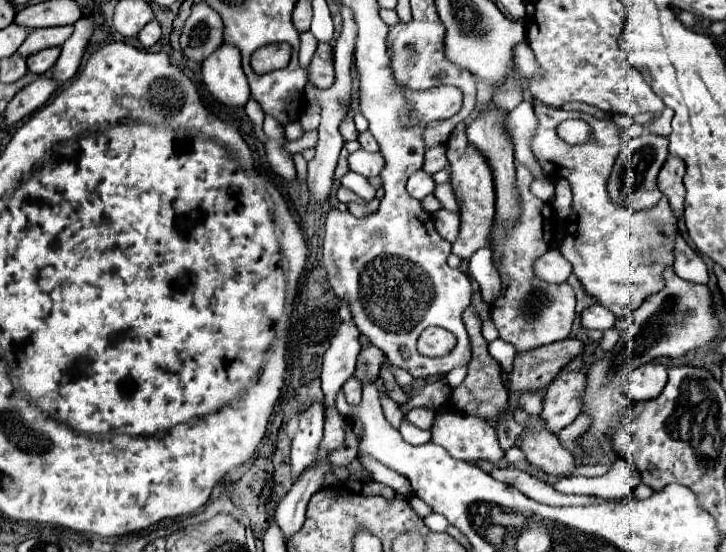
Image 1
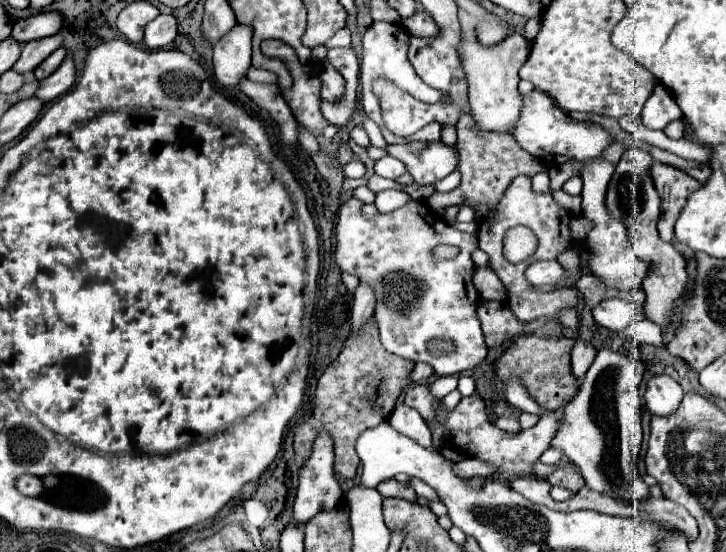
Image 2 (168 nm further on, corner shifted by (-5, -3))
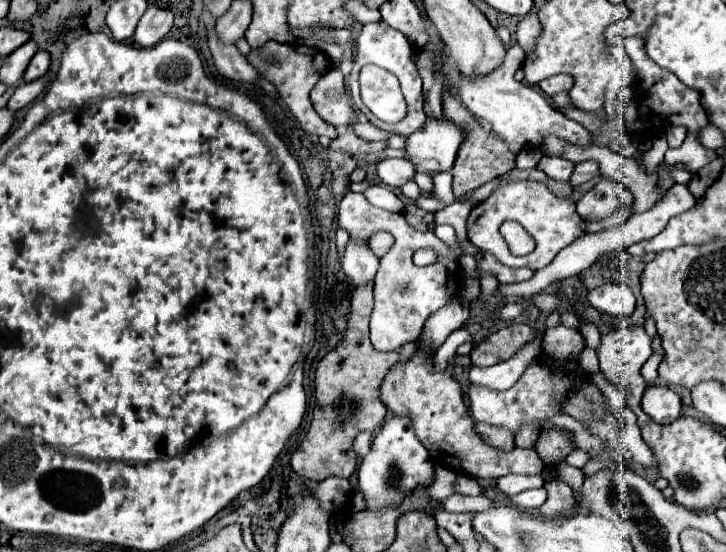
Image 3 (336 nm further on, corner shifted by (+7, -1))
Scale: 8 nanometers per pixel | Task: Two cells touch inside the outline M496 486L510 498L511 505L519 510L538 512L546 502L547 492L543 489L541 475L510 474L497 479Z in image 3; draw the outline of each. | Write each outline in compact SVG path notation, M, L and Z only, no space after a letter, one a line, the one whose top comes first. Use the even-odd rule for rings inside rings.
M510 474L497 479L496 486L508 498L514 497L522 492L529 491L535 488L540 488L542 485L541 475L520 475Z
M541 485L540 488L535 488L529 491L522 492L510 498L511 505L519 507L519 510L527 510L538 512L539 507L546 502L547 492Z

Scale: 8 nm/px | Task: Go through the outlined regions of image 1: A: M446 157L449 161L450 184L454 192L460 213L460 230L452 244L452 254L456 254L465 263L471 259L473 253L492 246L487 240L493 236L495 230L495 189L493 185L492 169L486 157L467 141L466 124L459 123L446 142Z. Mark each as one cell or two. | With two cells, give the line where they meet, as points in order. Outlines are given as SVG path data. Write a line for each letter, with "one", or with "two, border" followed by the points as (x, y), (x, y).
A: one

